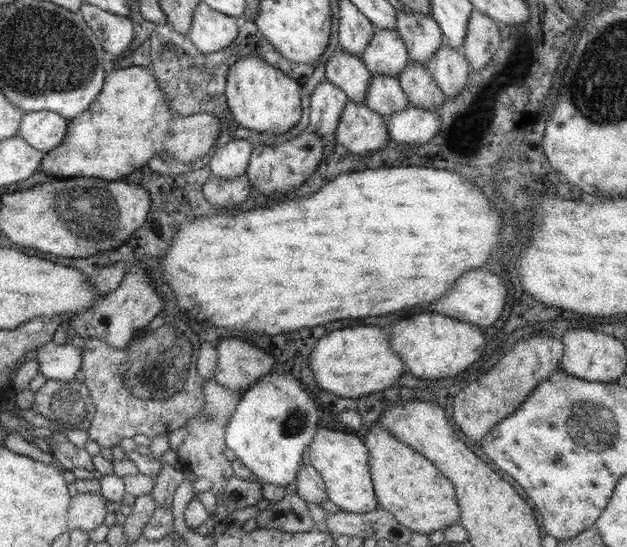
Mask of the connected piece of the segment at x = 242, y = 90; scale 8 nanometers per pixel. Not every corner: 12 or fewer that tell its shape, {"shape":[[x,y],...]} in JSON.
{"shape":[[259,56],[227,73],[241,126],[288,134],[302,117],[301,83]]}

